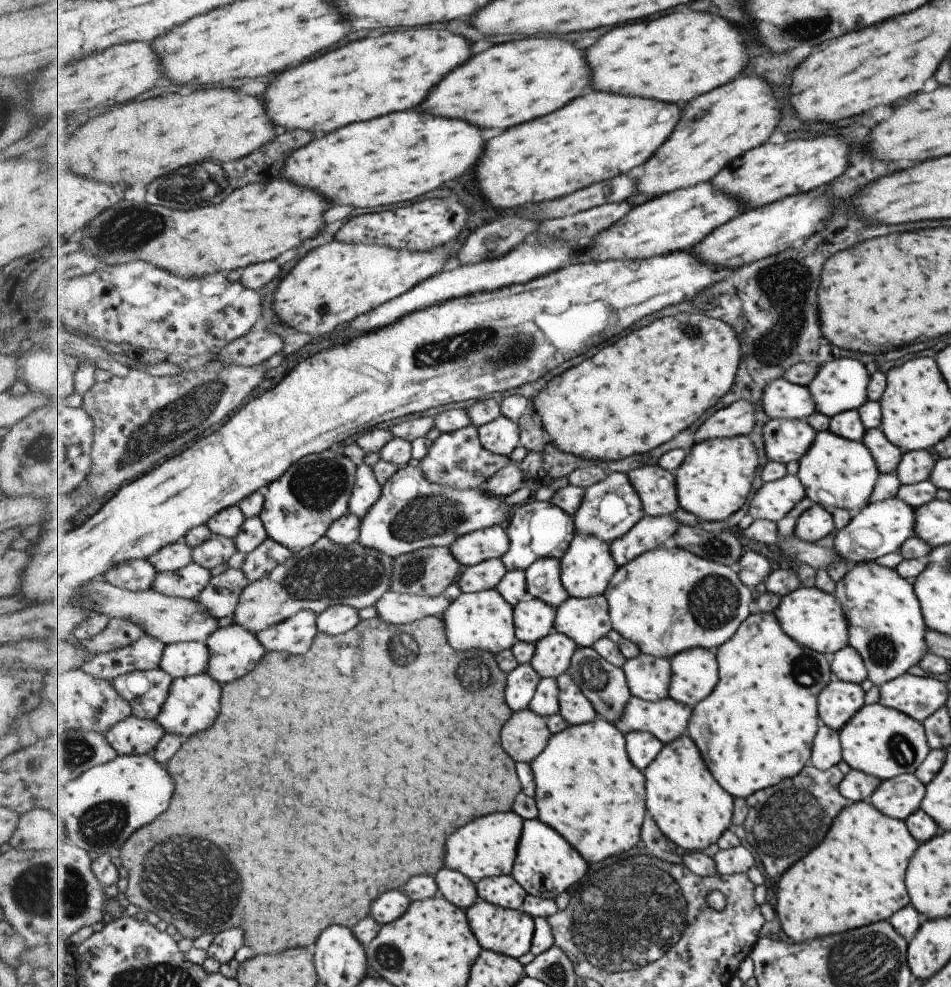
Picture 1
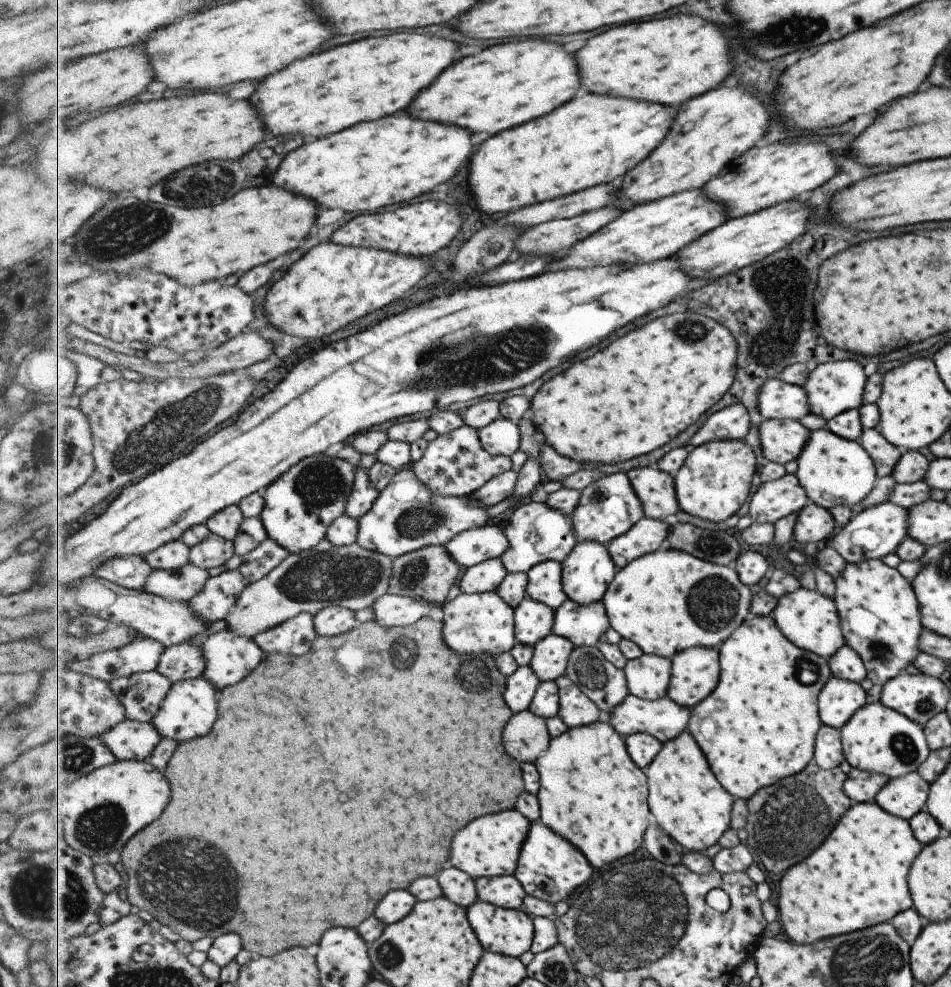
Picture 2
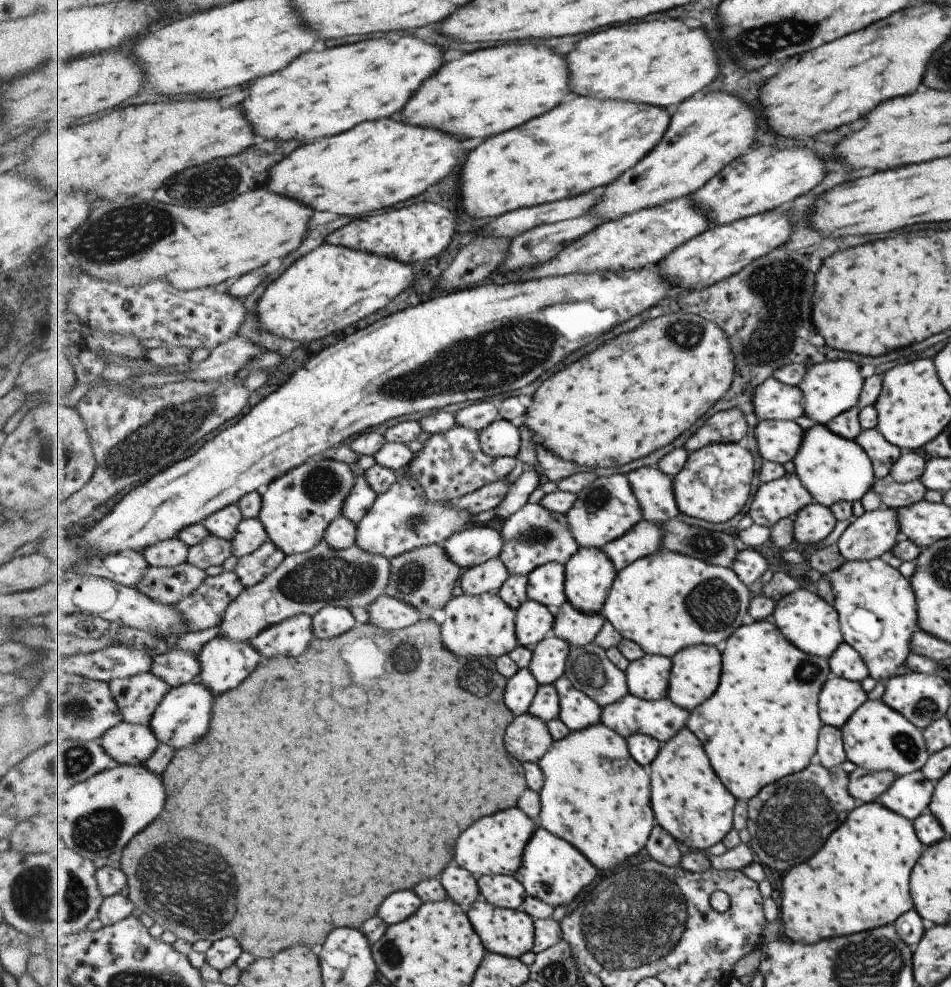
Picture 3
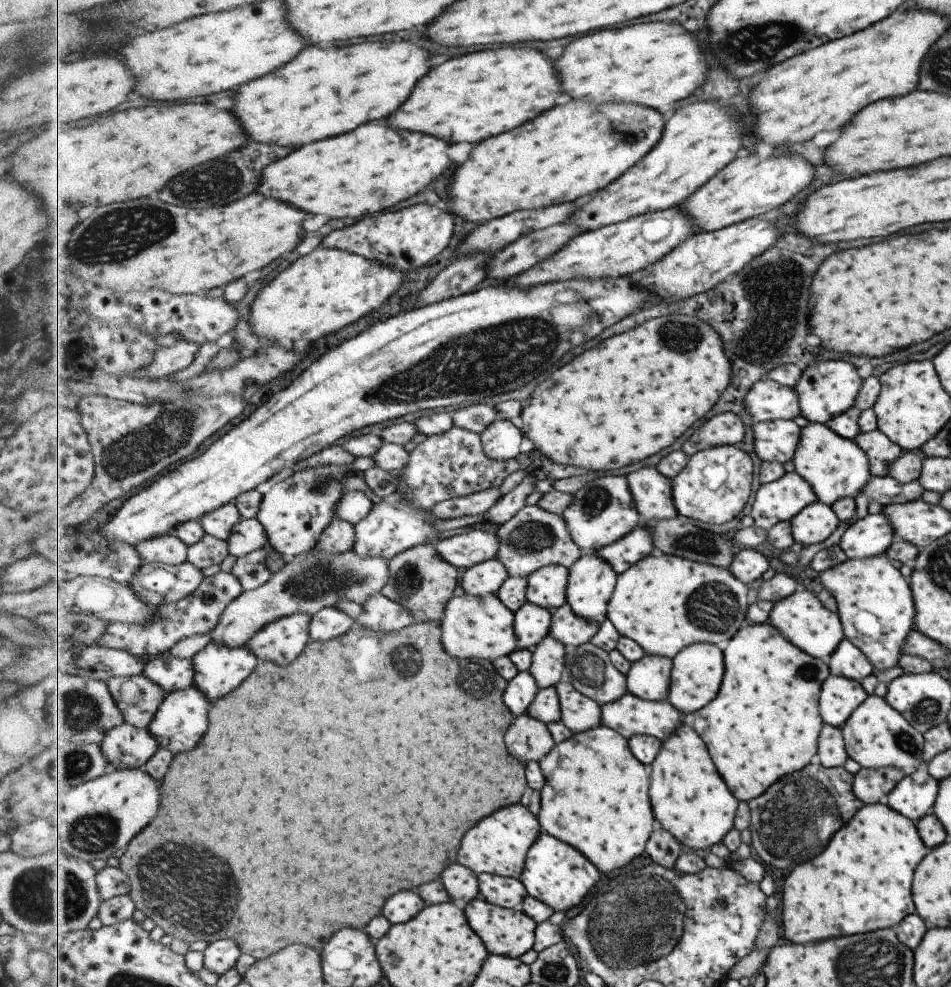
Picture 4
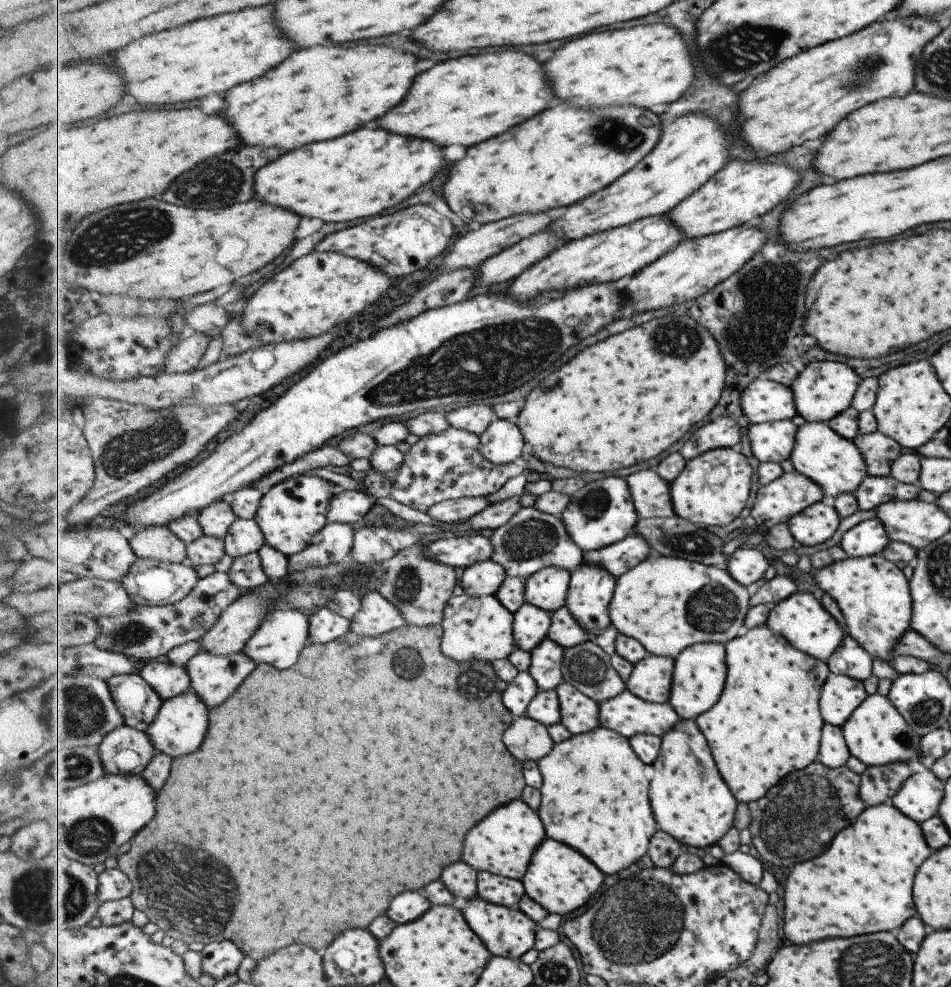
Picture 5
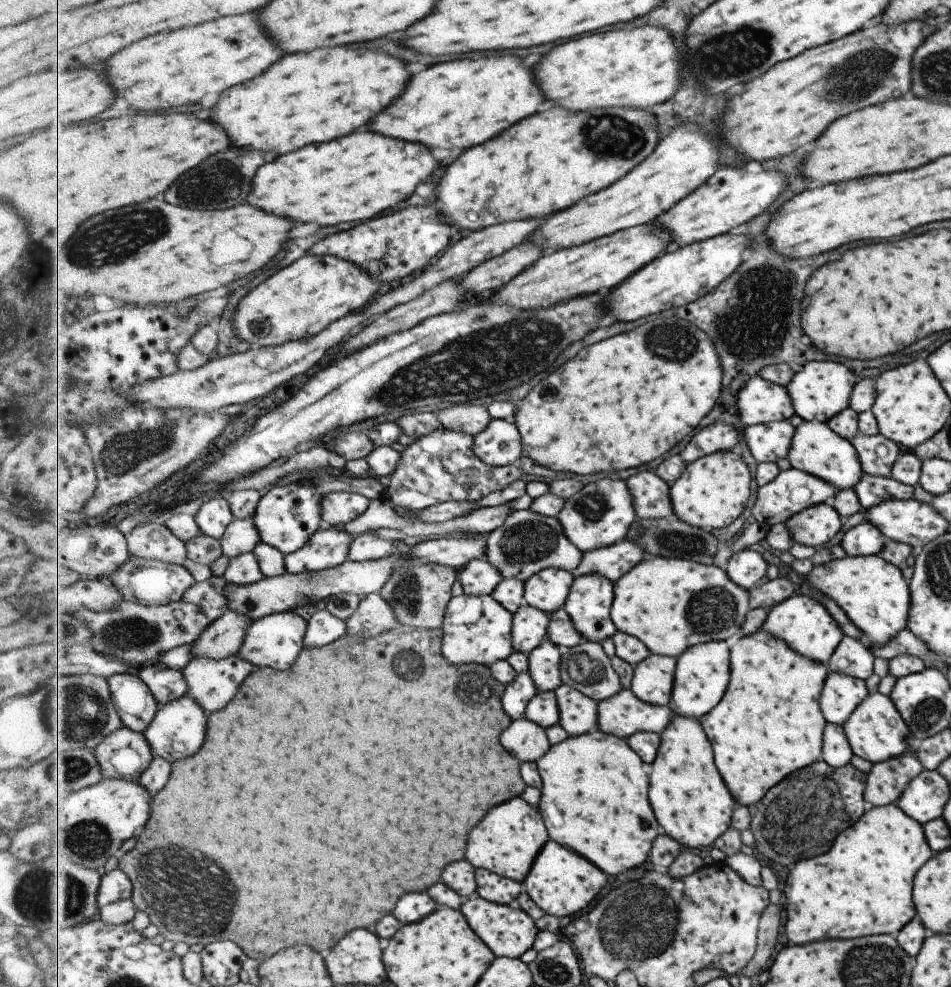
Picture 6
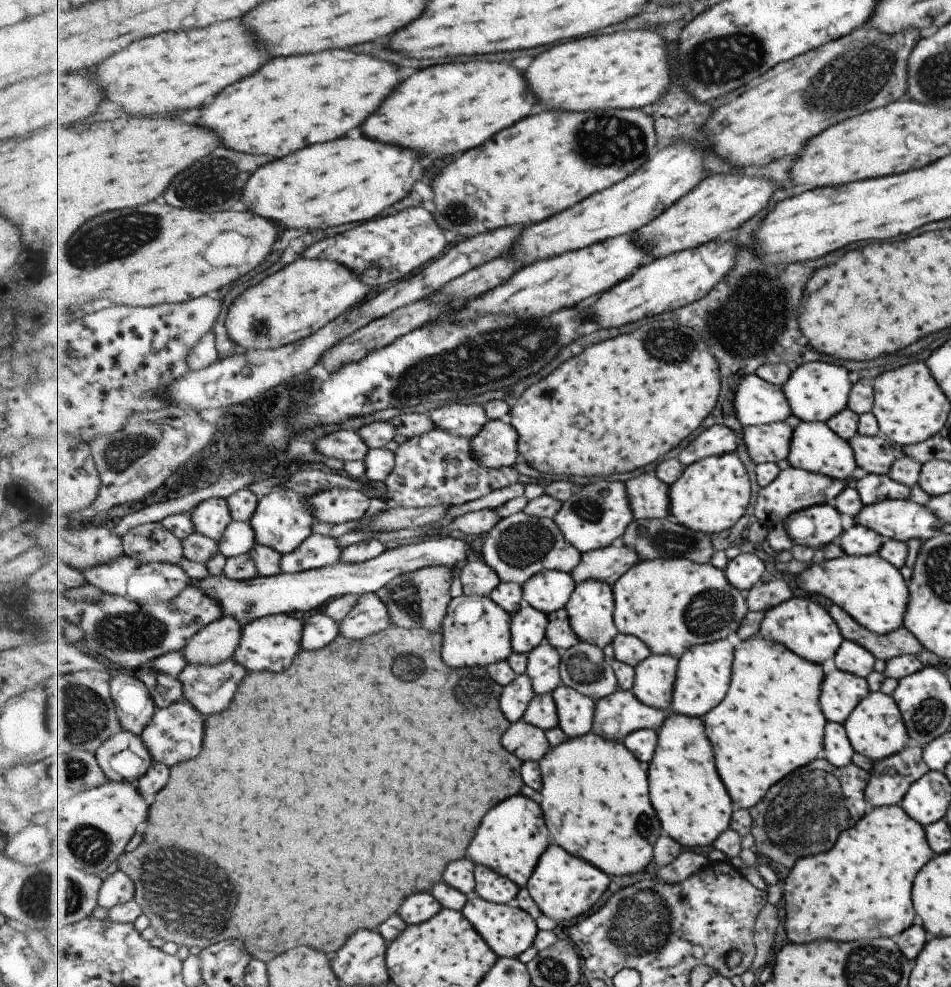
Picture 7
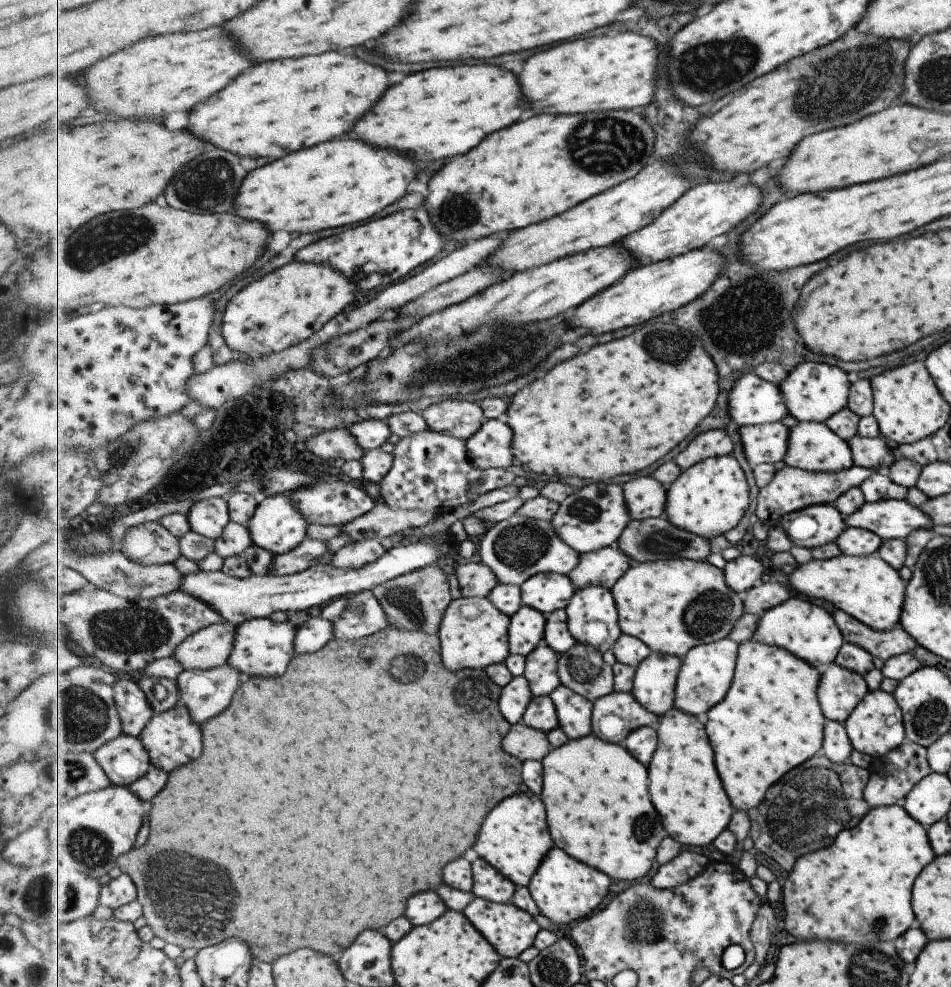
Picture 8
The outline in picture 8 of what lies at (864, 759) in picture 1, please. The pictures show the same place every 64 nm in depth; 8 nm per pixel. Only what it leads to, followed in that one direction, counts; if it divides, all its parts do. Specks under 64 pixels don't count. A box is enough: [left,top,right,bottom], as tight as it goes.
[844,689,906,758]

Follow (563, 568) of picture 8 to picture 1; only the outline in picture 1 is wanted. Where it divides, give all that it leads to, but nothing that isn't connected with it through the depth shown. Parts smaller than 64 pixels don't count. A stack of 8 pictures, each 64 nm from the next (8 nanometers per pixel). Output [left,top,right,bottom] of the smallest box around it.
[501,497,576,571]

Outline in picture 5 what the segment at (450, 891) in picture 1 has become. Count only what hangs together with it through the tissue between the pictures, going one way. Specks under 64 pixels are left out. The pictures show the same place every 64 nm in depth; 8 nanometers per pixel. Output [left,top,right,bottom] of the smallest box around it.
[442,861,478,899]

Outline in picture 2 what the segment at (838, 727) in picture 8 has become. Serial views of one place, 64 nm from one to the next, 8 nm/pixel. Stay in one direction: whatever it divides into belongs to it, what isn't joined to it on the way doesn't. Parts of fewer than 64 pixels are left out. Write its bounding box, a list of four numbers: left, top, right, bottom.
[813,725,844,769]

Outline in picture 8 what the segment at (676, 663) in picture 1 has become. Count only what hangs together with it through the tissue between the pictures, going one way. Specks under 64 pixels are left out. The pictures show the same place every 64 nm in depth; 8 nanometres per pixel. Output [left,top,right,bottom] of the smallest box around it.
[675,637,740,717]

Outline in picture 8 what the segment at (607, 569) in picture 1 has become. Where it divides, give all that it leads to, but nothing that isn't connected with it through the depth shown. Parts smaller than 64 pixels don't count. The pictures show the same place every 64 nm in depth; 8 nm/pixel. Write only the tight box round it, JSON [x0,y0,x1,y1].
[566,585,624,653]

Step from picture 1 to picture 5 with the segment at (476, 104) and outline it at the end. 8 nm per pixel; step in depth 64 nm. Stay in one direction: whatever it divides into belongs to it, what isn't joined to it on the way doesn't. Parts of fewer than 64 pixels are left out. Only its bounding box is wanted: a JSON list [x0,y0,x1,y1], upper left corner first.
[379,50,553,148]

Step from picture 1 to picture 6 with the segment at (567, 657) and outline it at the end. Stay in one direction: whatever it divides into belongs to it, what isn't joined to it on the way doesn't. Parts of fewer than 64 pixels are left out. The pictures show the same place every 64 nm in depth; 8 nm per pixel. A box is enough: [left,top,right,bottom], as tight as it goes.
[529,637,566,691]

